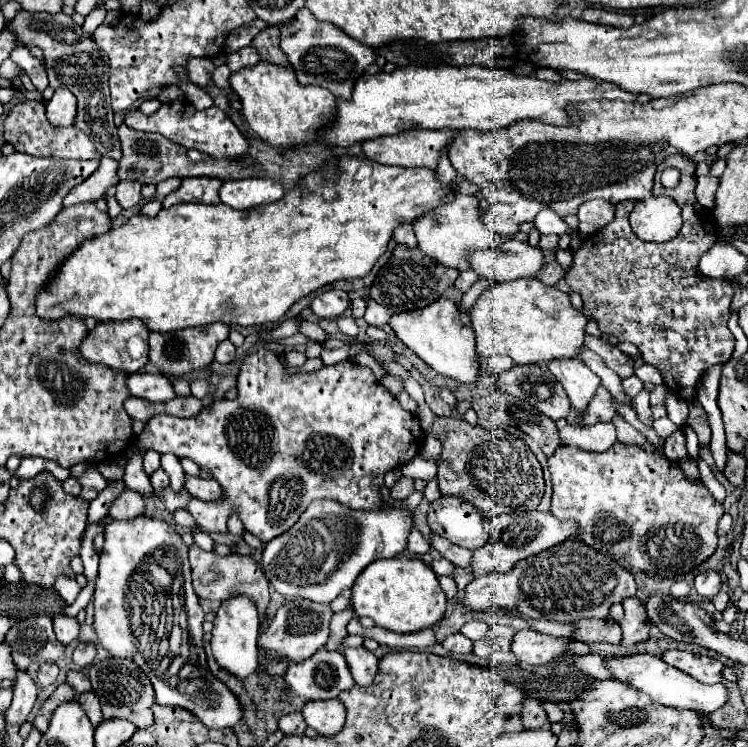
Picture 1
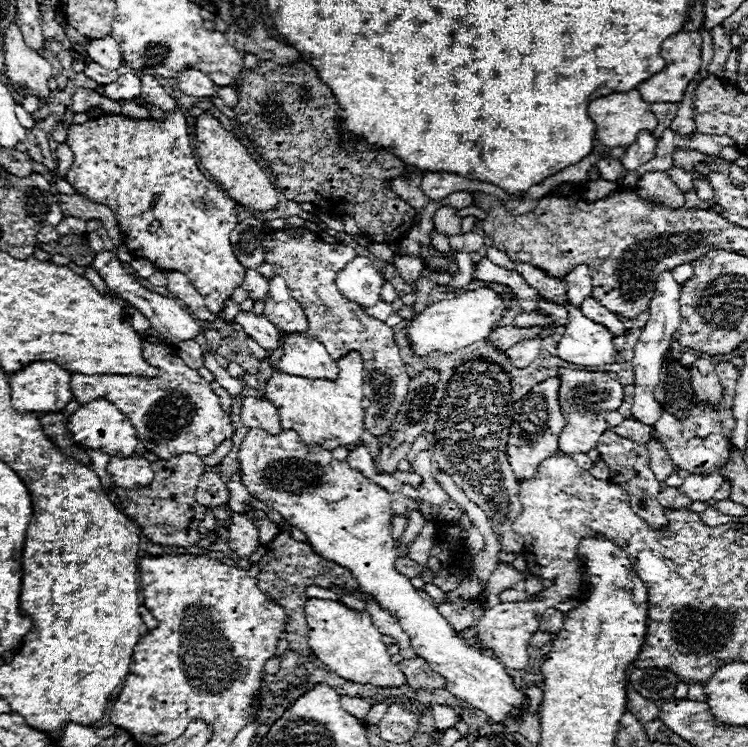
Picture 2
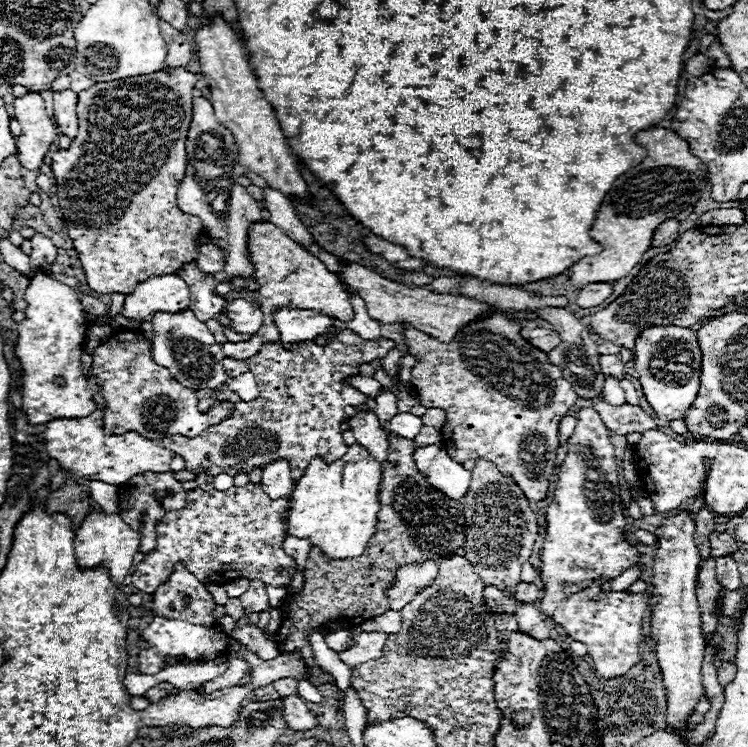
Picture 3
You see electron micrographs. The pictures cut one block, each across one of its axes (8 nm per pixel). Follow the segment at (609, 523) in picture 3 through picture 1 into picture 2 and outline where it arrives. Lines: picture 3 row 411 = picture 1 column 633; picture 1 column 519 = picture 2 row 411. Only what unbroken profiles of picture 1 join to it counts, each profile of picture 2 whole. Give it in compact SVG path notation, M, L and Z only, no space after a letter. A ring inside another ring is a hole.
M560 370L560 406L566 414L566 426L560 432L560 452L588 452L598 442L600 434L606 430L604 414L618 410L624 400L624 386L618 382L618 374L614 372L588 372L588 370Z

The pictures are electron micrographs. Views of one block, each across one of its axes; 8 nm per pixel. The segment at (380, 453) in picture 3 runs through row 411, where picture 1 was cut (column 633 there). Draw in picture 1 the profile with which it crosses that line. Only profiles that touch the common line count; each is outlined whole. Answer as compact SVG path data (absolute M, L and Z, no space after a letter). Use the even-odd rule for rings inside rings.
M586 334L584 346L588 346L590 350L594 350L594 352L604 360L604 364L606 364L610 370L614 370L620 378L632 376L632 372L634 372L634 366L632 366L632 364L634 364L634 362L632 362L624 352L620 352L616 346L612 346L610 342L606 342L604 338Z

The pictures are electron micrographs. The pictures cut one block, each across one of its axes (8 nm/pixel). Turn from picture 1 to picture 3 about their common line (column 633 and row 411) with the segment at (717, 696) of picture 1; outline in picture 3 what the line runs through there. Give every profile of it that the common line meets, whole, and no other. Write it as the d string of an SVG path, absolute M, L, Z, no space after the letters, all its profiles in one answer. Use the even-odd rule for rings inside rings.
M648 326L634 342L634 370L644 388L648 404L654 408L658 418L676 420L684 418L686 410L692 406L700 388L700 368L702 350L698 336L692 328L680 326Z

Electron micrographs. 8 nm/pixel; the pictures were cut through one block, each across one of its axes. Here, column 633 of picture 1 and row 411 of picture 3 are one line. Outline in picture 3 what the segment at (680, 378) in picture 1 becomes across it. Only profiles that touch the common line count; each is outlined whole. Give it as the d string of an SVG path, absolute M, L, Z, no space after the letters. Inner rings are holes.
M340 330L336 334L336 338L330 340L330 344L326 346L318 346L316 342L300 342L294 344L292 350L284 350L278 342L268 342L260 348L260 352L248 360L232 360L232 358L224 358L224 370L228 372L230 378L236 378L244 372L252 372L256 376L258 388L260 388L260 396L256 400L244 402L238 398L236 392L232 392L228 388L228 384L222 384L220 388L216 388L212 398L202 398L198 408L202 412L208 412L216 402L232 402L234 408L230 412L230 416L226 420L222 420L220 424L206 428L200 436L196 438L186 438L186 436L168 436L162 438L164 448L174 450L176 454L180 454L186 462L186 470L192 470L196 474L206 472L210 476L216 476L220 472L226 472L230 476L236 476L240 472L250 472L256 466L266 466L270 460L276 458L286 458L292 466L292 478L300 480L304 476L306 466L310 464L312 458L322 456L324 460L332 462L338 460L340 456L346 454L348 446L342 440L342 422L346 420L344 414L344 406L360 406L366 402L366 396L362 392L358 392L352 386L342 386L340 380L346 376L356 376L358 372L358 364L370 362L374 358L384 358L386 352L390 348L394 348L396 344L392 340L380 338L380 340L362 340L358 334L354 334L352 330Z

